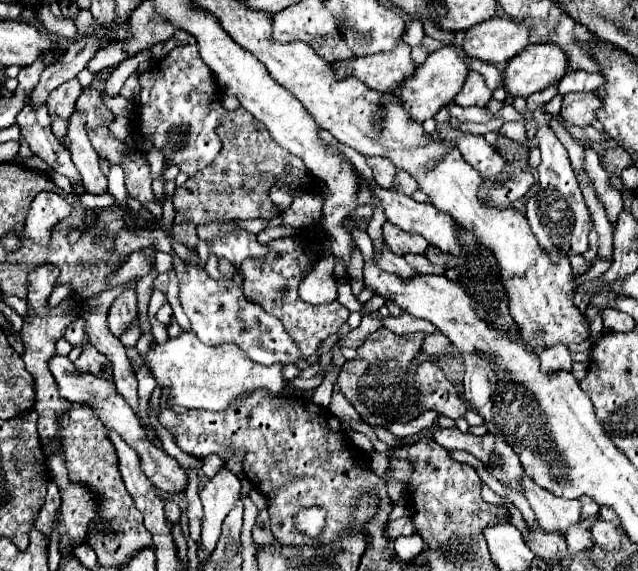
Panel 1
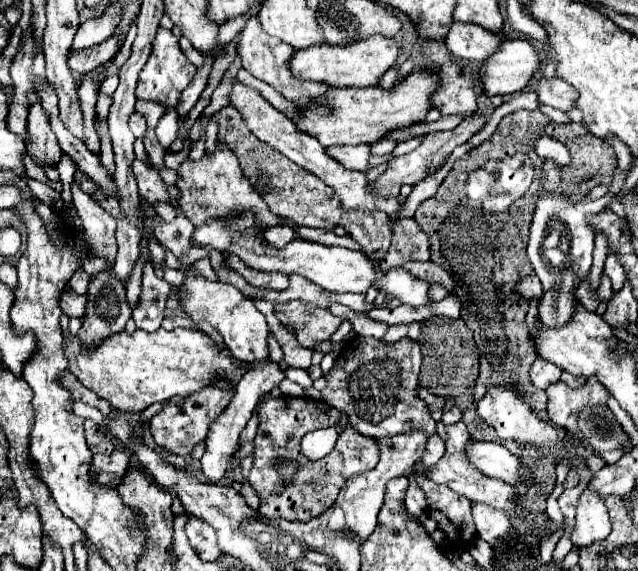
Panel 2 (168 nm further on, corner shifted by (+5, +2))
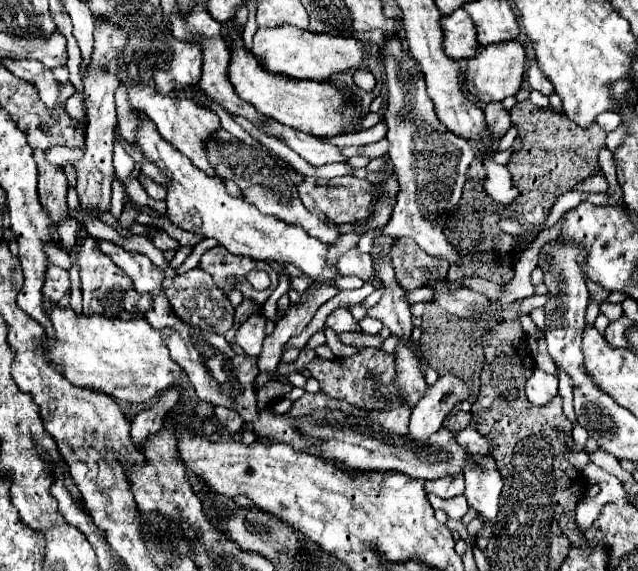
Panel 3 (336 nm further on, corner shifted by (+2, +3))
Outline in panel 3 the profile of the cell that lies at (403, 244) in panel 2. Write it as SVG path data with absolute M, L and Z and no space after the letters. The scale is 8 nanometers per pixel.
M406 237L394 243L392 261L394 261L398 283L406 291L426 287L430 281L446 279L450 267L446 265L446 261L438 261L436 257L430 257L414 241Z

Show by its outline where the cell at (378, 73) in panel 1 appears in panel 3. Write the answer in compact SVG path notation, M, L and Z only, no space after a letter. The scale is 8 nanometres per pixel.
M278 25L270 29L258 29L252 43L252 53L272 73L284 73L296 79L326 81L334 73L362 65L366 55L362 41L352 37L334 37L324 33L312 33L294 25Z

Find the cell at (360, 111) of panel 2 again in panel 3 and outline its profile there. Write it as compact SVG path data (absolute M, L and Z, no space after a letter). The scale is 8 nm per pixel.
M238 27L222 29L222 37L228 37L230 41L230 67L228 67L228 79L234 85L234 91L242 101L248 101L256 107L258 113L264 117L276 119L282 125L288 125L292 129L310 133L314 137L334 137L340 135L346 129L352 129L360 117L354 117L356 113L350 113L350 105L346 105L346 93L338 89L336 85L328 85L326 81L298 81L280 73L266 71L258 59L244 47L242 31Z

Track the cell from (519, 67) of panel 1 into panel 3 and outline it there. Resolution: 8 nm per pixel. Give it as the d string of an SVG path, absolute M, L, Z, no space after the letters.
M508 41L508 43L488 45L488 47L478 45L474 57L470 57L466 63L464 79L472 95L476 95L482 103L490 103L490 101L504 101L506 97L516 95L522 87L524 71L526 71L524 47L518 41Z

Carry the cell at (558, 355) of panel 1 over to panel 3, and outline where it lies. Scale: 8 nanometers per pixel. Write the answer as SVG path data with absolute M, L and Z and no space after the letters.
M540 369L532 373L532 377L526 383L526 397L532 405L546 405L552 397L558 395L558 379L554 375L548 375Z

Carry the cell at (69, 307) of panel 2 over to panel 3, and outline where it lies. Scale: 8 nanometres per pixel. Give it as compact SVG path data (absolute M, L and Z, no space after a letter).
M48 265L46 267L46 281L42 287L44 297L48 297L50 301L60 301L60 297L70 291L70 279L68 279L68 271L56 267L56 265Z

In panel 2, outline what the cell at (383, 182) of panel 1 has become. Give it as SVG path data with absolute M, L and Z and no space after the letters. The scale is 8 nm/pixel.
M357 144L357 146L329 146L327 152L337 160L343 162L349 170L359 170L367 172L369 170L369 146L367 144Z

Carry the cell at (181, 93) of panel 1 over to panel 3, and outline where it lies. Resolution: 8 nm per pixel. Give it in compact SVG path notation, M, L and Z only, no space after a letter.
M170 39L170 47L174 49L170 69L154 73L154 81L160 93L168 93L170 89L184 89L186 85L194 85L200 81L200 73L202 73L202 53L198 45Z

